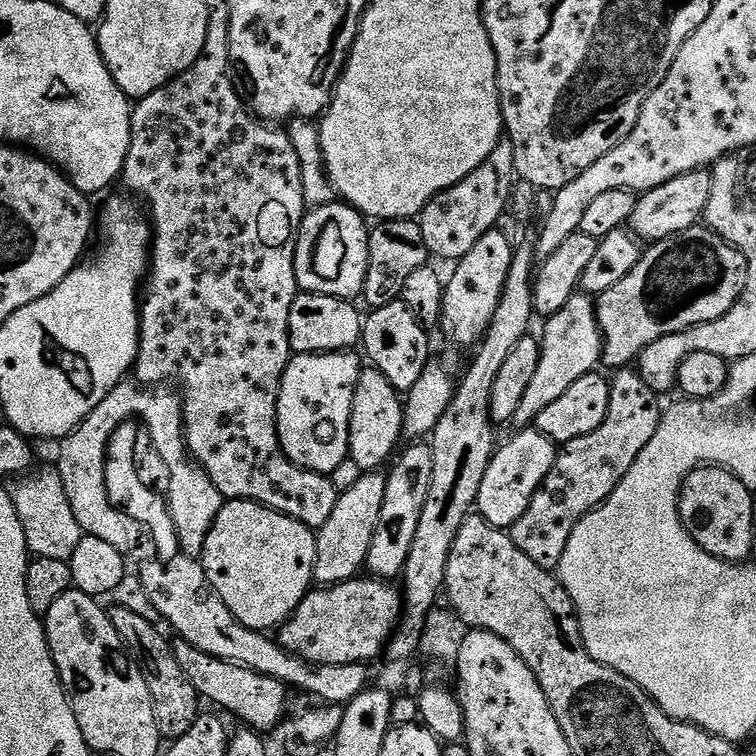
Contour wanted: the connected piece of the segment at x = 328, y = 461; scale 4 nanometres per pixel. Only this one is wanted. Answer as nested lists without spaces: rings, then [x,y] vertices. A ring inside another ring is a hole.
[[[352,350],[296,354],[286,366],[278,394],[276,425],[280,445],[286,458],[290,458],[290,462],[294,462],[299,468],[304,468],[308,472],[330,474],[334,470],[338,470],[338,466],[342,466],[344,460],[349,459],[350,418],[354,406],[354,392],[359,384],[362,371],[361,357],[359,355],[356,357],[356,354]]]

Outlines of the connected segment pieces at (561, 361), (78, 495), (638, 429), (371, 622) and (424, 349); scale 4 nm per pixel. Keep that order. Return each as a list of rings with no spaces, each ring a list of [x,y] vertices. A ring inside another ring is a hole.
[[[587,294],[572,296],[558,314],[547,317],[543,324],[544,336],[539,337],[538,371],[534,373],[534,379],[514,417],[514,424],[520,430],[535,425],[542,410],[546,410],[546,406],[552,405],[557,398],[562,398],[562,394],[566,394],[578,378],[597,371],[604,354],[604,339],[598,326],[596,306],[593,297]]]
[[[125,382],[117,386],[59,445],[61,448],[58,471],[62,478],[62,486],[66,486],[66,498],[70,498],[70,510],[74,510],[74,518],[78,518],[78,526],[83,535],[102,538],[102,542],[107,542],[115,549],[117,546],[122,546],[120,542],[126,538],[126,534],[122,532],[124,530],[122,522],[119,522],[116,514],[108,508],[104,496],[84,496],[86,450],[92,452],[92,460],[94,460],[92,466],[98,466],[98,472],[100,472],[101,456],[103,456],[104,444],[108,436],[125,423],[130,432],[134,426],[132,418],[138,418],[138,422],[150,424],[153,436],[156,436],[157,442],[162,446],[163,455],[171,467],[170,517],[172,516],[172,524],[176,527],[174,535],[179,540],[179,551],[185,556],[199,557],[203,553],[204,543],[218,514],[225,506],[225,498],[216,489],[212,479],[204,473],[204,469],[188,455],[188,446],[184,442],[184,405],[181,397],[160,392],[164,390],[145,390],[131,383]]]
[[[617,371],[611,377],[610,383],[610,410],[606,414],[606,422],[602,422],[602,426],[598,426],[594,434],[586,434],[586,438],[574,438],[574,442],[559,449],[550,474],[546,474],[538,494],[534,494],[530,502],[530,510],[526,510],[526,514],[522,514],[522,518],[518,518],[518,522],[510,529],[514,546],[518,546],[518,550],[522,550],[522,554],[526,554],[530,562],[534,562],[534,566],[542,566],[542,570],[550,573],[559,569],[562,554],[566,554],[566,542],[570,542],[570,534],[574,534],[574,526],[578,526],[578,522],[582,522],[586,514],[600,507],[608,501],[610,494],[614,494],[618,482],[622,482],[622,478],[630,474],[630,466],[634,466],[638,454],[646,450],[646,442],[654,438],[660,425],[661,397],[654,390],[650,390],[646,382],[642,382],[639,371]]]
[[[379,578],[364,579],[313,587],[304,601],[296,607],[287,624],[279,629],[280,647],[300,656],[307,664],[368,664],[379,652],[381,655],[387,649],[388,641],[395,636],[402,619],[402,592],[399,587]]]
[[[403,299],[396,300],[390,306],[371,309],[362,324],[362,349],[366,360],[368,355],[367,363],[386,374],[386,382],[390,382],[390,386],[394,386],[401,394],[411,391],[430,363],[428,340],[429,333],[424,331],[418,318],[410,314]]]

